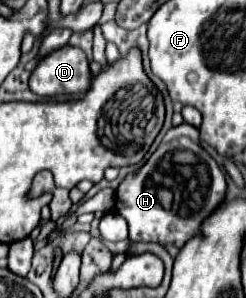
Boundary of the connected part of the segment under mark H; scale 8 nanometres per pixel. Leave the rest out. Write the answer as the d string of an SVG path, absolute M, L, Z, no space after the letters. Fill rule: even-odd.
M182 122L180 126L172 126L166 132L158 150L146 160L146 164L140 170L128 174L120 182L120 186L116 190L116 212L128 222L132 242L158 242L162 246L172 244L176 248L182 248L192 236L200 234L202 220L206 216L210 216L216 208L220 208L220 204L226 200L226 188L228 188L226 176L222 174L220 166L200 146L198 128Z

